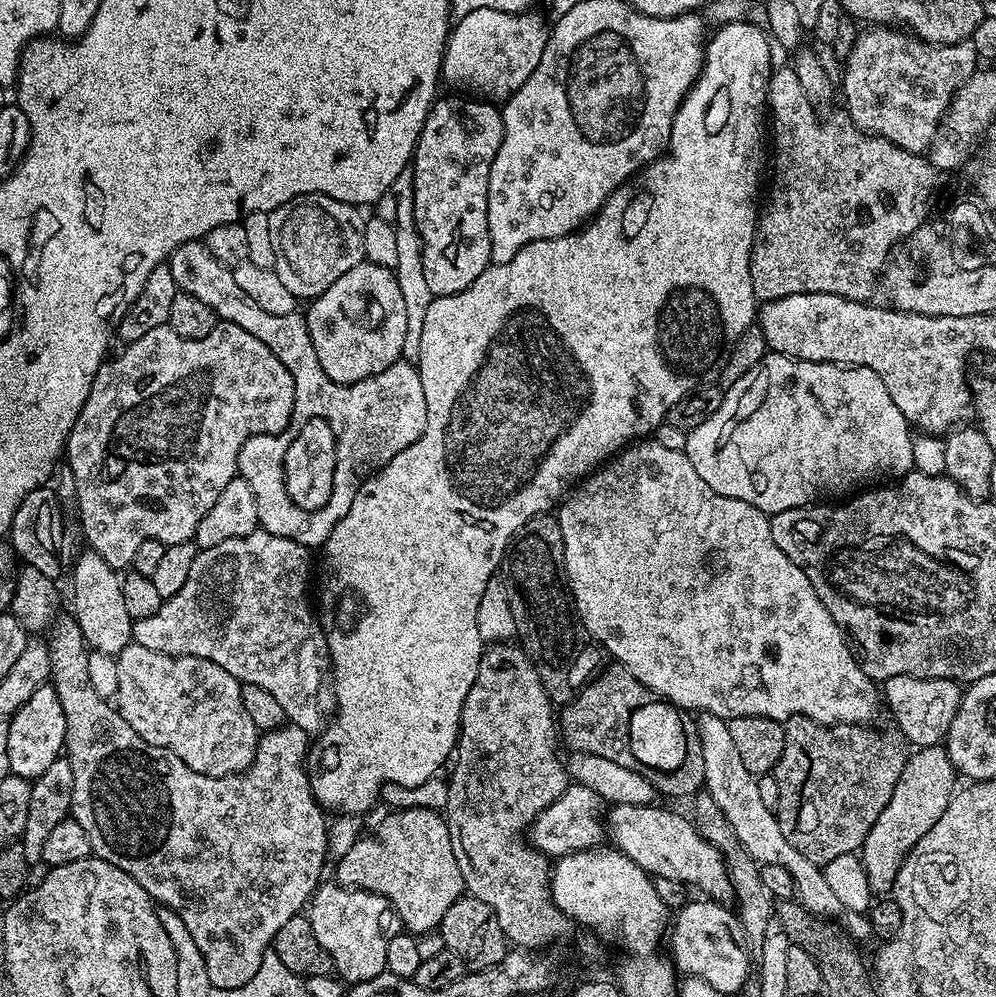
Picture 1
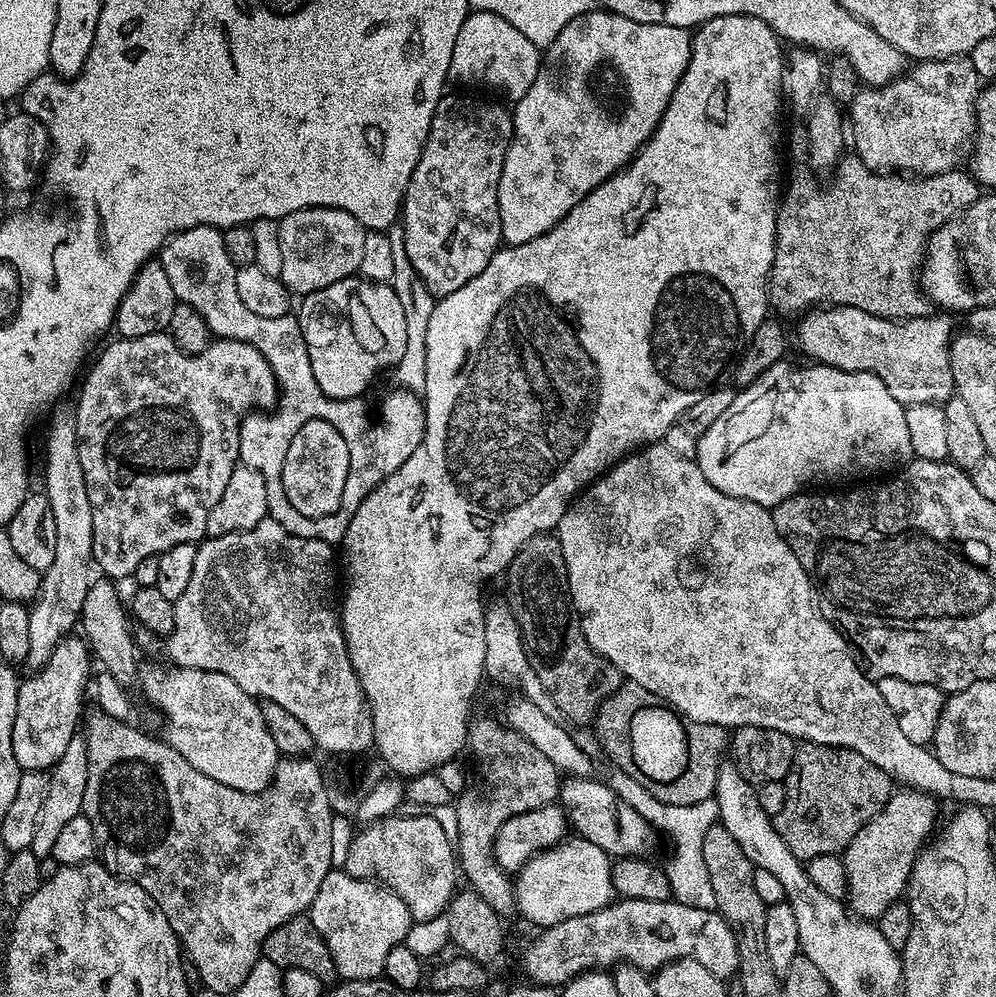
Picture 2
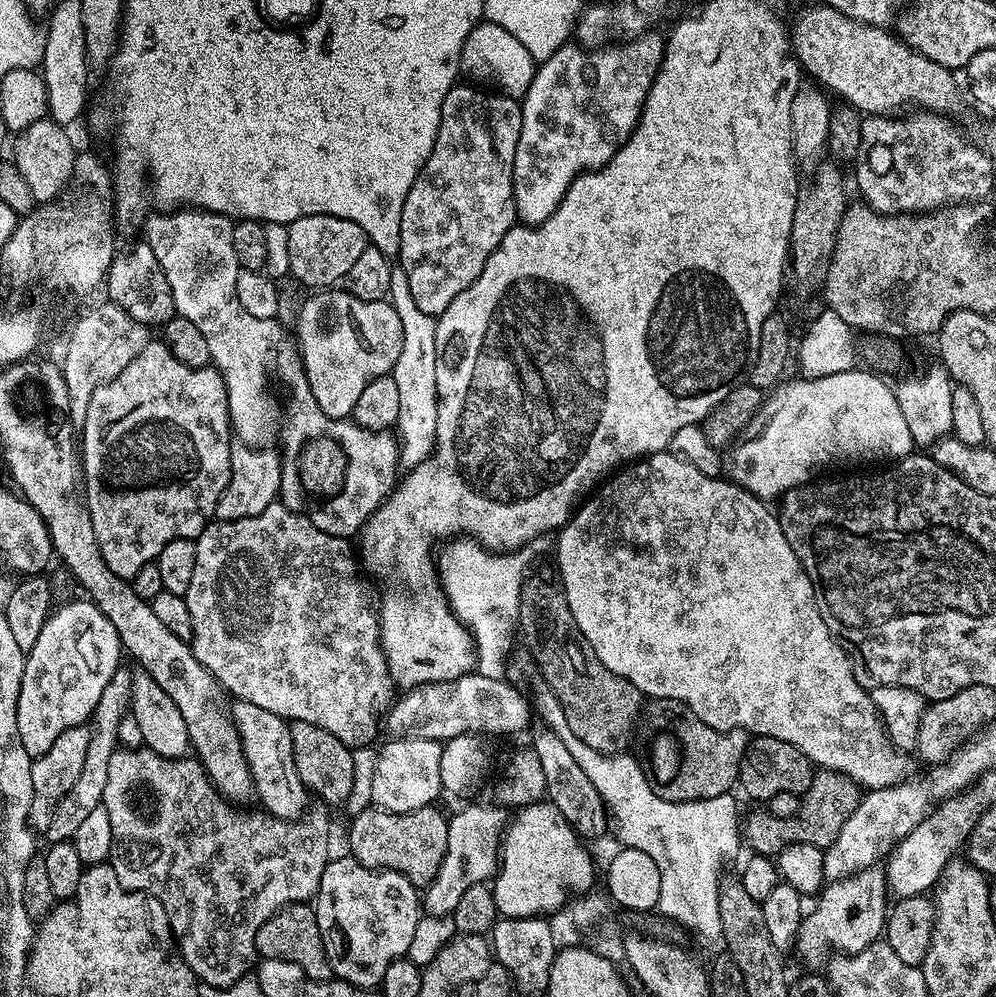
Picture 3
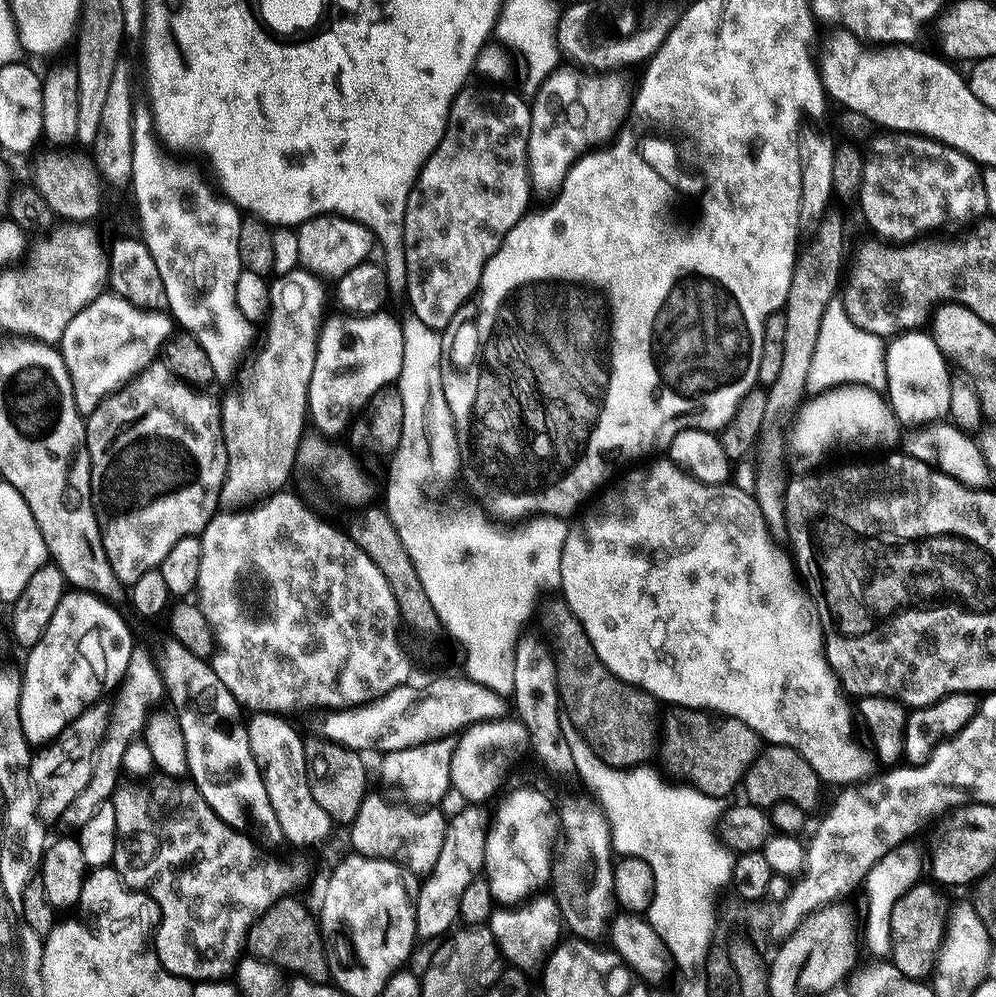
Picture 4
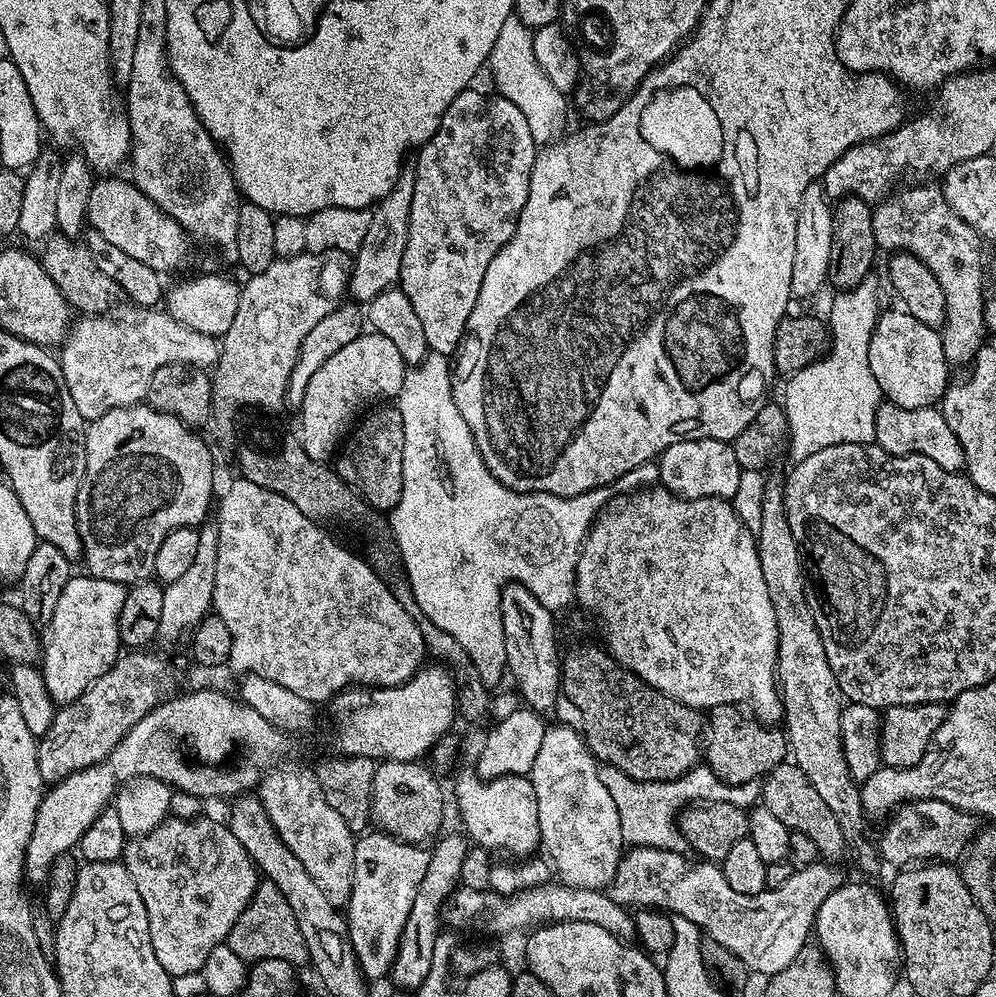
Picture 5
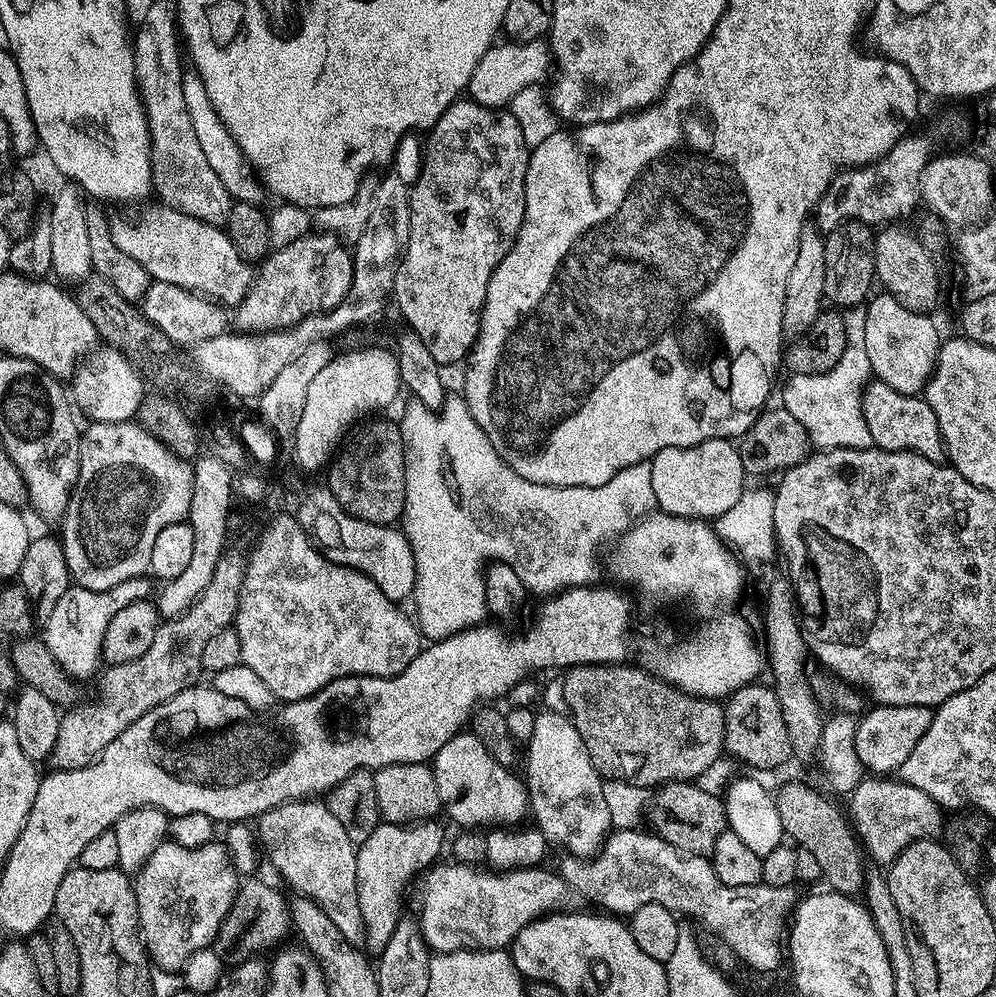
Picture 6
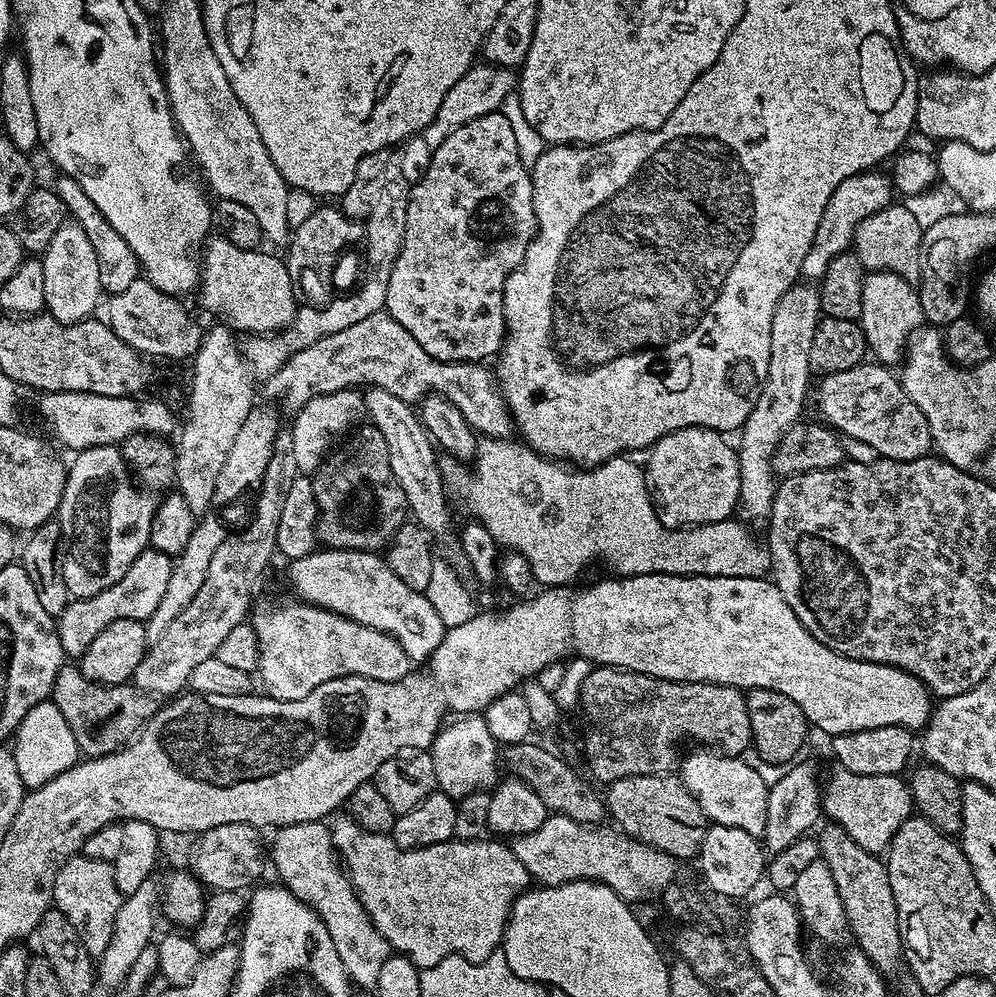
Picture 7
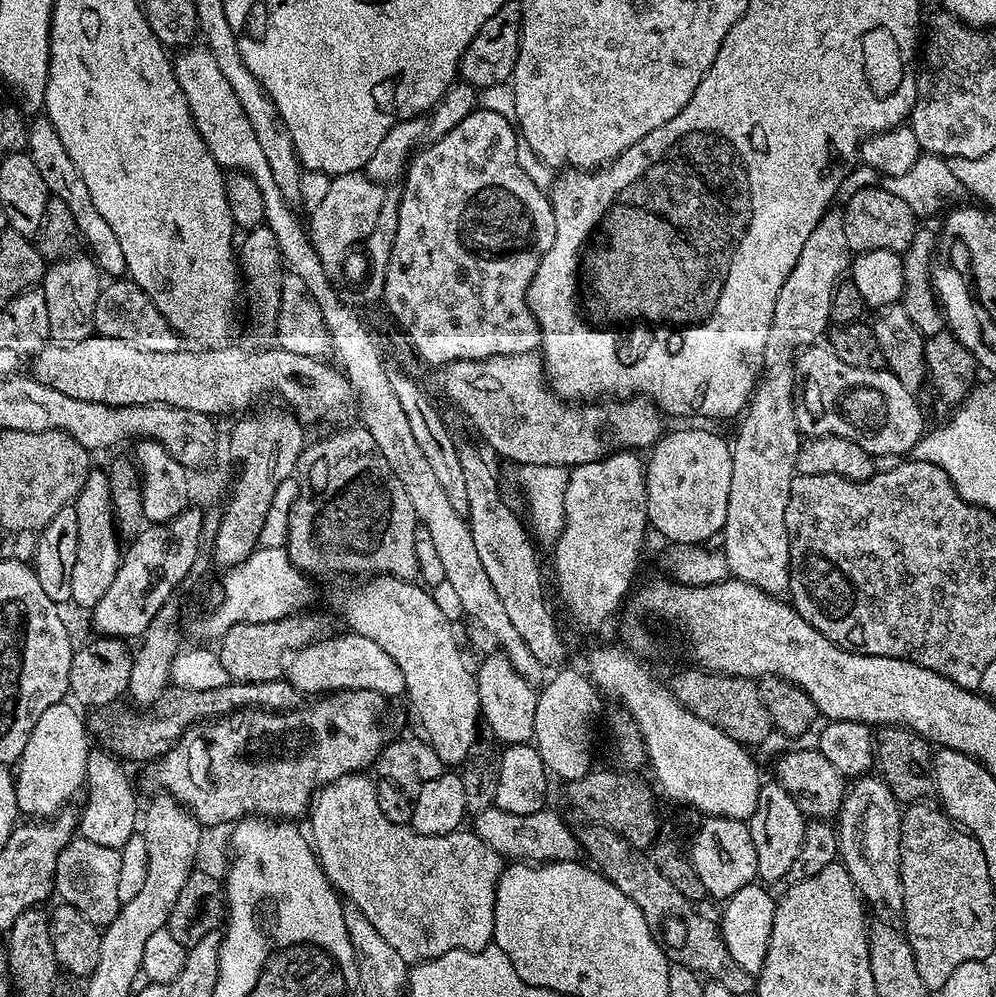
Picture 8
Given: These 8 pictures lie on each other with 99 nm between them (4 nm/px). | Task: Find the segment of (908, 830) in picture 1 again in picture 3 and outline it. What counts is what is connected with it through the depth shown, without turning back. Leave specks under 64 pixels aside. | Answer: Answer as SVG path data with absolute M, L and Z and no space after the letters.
M880 866L863 868L853 876L825 883L814 903L816 909L803 917L794 945L794 952L797 952L812 970L819 969L816 967L825 963L829 955L828 948L833 948L831 951L836 954L861 952L884 936L886 909L890 904L890 889L885 869Z

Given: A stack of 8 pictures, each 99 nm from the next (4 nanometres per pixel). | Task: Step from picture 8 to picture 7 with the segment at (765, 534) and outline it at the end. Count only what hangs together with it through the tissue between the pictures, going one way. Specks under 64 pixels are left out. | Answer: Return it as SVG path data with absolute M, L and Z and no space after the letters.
M797 282L780 296L771 319L770 362L763 373L760 389L755 395L750 414L740 429L739 458L740 510L750 518L767 519L772 511L776 475L772 471L772 456L786 430L799 421L808 382L812 378L809 366L811 343L821 318L818 290L808 282Z

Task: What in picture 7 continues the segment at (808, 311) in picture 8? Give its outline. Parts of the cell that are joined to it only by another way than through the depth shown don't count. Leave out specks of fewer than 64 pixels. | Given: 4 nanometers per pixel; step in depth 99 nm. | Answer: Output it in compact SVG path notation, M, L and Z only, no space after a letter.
M869 170L846 178L846 182L838 186L834 194L830 194L830 202L826 202L826 210L822 210L818 230L814 230L814 242L810 242L810 250L800 267L801 273L809 281L820 282L830 262L841 253L849 251L858 222L862 222L862 218L876 214L878 210L890 206L893 202L894 185L891 175L884 173L883 176L880 170Z

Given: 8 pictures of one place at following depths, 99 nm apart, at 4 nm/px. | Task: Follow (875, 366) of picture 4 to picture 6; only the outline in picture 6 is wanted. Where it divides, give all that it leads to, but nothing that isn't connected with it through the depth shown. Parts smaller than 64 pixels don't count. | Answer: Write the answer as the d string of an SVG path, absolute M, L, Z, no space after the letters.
M862 318L845 319L847 346L833 370L820 375L791 375L782 392L781 405L805 426L813 445L820 450L836 448L870 449L875 447L861 412L863 388L871 377L872 367L866 353L865 322Z

